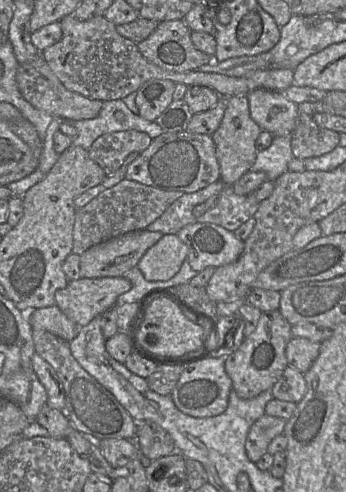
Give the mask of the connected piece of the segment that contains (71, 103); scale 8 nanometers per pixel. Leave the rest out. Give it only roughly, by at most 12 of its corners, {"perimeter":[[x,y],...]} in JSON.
{"perimeter":[[38,49],[17,86],[36,109],[69,121],[95,118],[103,102],[68,90]]}

